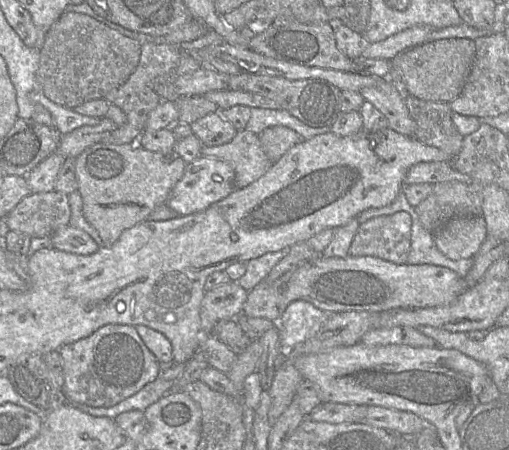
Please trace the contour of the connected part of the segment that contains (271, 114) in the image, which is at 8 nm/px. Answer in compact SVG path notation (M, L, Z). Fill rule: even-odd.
M251 107L251 117L247 123L246 130L255 134L273 126L285 126L293 129L305 140L327 133L330 127L311 127L290 114L285 109L265 109Z

